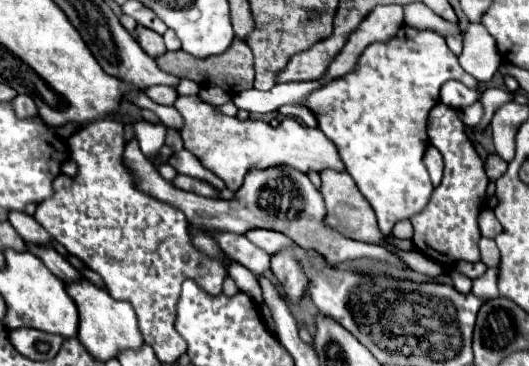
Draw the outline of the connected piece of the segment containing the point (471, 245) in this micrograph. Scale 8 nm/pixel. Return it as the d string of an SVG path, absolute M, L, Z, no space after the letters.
M437 104L429 112L429 144L433 144L441 154L445 162L445 172L441 184L435 188L431 202L423 214L415 214L411 218L413 224L413 244L423 252L425 256L431 256L443 264L457 264L461 260L465 262L479 262L479 212L485 204L485 190L489 184L489 178L483 168L483 160L477 154L473 142L467 136L467 126L461 122L457 112L445 104Z

